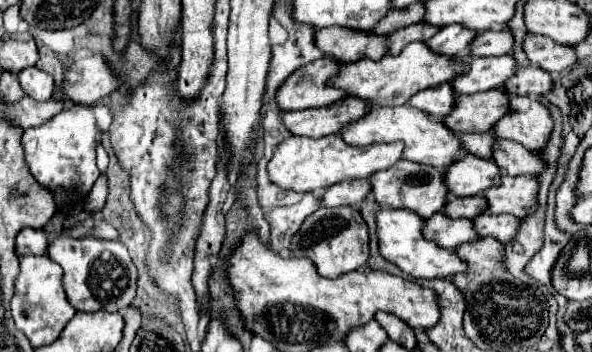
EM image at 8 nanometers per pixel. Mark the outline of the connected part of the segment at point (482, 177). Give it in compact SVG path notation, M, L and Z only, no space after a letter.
M464 155L446 169L447 196L470 197L500 183L500 169L492 159Z

